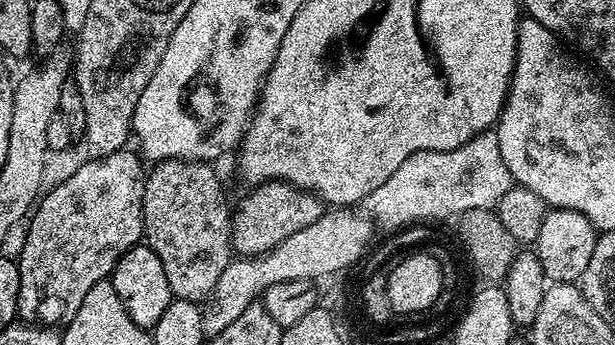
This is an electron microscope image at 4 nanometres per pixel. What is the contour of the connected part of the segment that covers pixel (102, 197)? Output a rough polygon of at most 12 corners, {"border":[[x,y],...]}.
{"border":[[97,156],[40,197],[17,316],[68,322],[142,243],[143,160]]}

